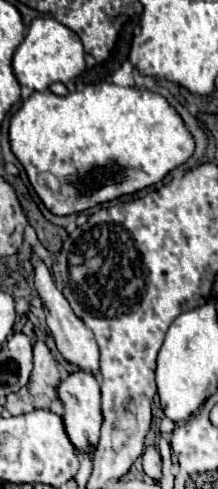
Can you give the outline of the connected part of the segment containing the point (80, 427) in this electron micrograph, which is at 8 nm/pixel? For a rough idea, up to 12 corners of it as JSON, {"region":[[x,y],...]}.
{"region":[[89,371],[57,385],[65,433],[77,453],[99,443],[101,391]]}

